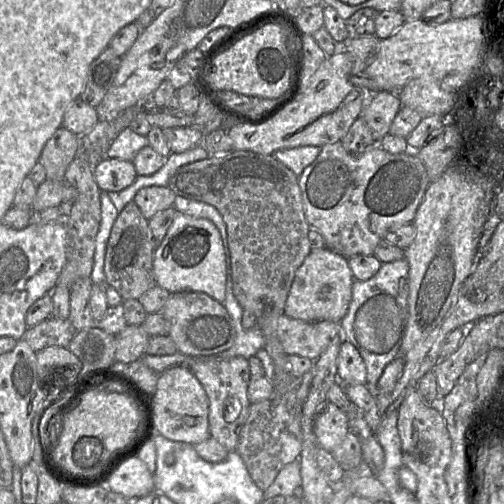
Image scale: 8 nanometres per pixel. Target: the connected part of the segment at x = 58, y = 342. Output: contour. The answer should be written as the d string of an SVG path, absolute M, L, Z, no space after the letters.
M51 315L38 325L28 327L22 339L38 352L49 346L68 347L77 332L69 319Z

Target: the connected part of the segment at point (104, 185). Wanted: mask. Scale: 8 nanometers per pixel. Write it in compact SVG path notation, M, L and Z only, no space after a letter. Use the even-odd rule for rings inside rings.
M105 157L94 167L94 179L101 191L122 191L132 185L136 178L132 161Z

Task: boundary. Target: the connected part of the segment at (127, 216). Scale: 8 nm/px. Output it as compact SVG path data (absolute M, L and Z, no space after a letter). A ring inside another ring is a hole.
M133 200L119 213L110 233L104 261L106 285L114 287L123 300L139 299L147 290L157 285L153 269L155 249L149 220Z

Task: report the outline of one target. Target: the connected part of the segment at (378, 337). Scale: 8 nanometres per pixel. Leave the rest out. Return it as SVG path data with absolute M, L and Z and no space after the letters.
M405 259L382 263L378 272L366 281L355 280L346 315L340 321L342 340L347 340L360 353L367 369L366 385L375 393L385 366L400 355L407 326L409 265Z

